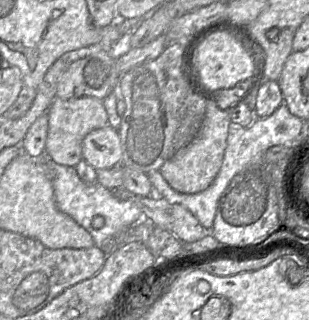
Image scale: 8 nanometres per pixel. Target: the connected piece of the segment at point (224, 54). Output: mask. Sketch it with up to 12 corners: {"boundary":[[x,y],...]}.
{"boundary":[[226,32],[191,52],[199,83],[231,88],[253,71]]}

